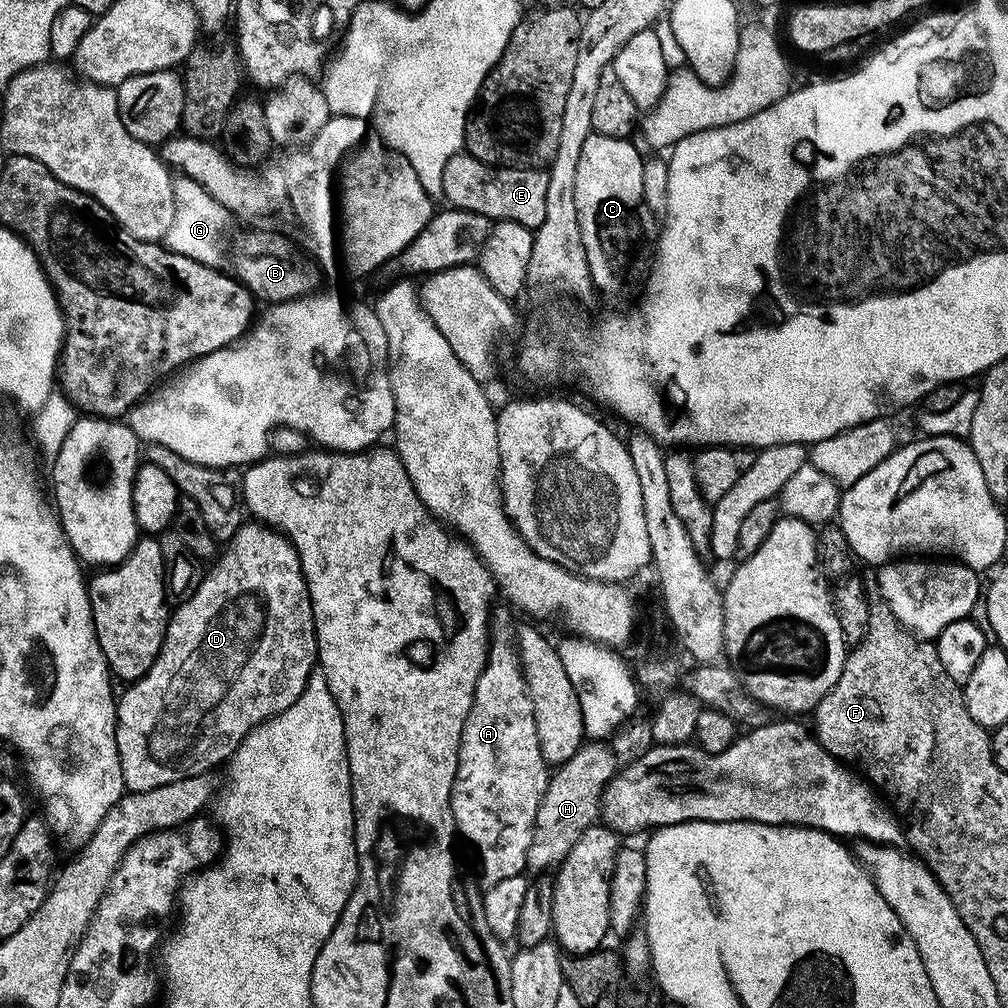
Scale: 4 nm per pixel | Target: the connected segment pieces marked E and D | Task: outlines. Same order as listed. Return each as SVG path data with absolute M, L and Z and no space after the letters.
M461 150L456 153L454 158L450 158L450 162L446 162L446 170L442 174L442 186L444 187L442 196L443 199L448 199L447 203L453 208L461 208L462 210L470 210L474 214L482 214L487 220L509 220L510 222L518 222L522 226L531 228L533 230L542 226L542 222L546 222L546 188L548 186L548 173L540 166L497 166L494 164L487 164L478 158L474 157L467 150Z
M246 522L234 534L234 538L227 541L228 548L215 557L212 569L208 568L203 573L203 580L196 592L189 600L181 603L171 613L168 621L168 629L164 635L164 645L154 666L140 680L133 680L127 685L124 693L119 693L116 702L116 741L118 742L118 754L122 762L122 778L128 792L145 792L154 790L160 786L173 784L179 780L185 780L191 776L203 776L206 772L219 769L225 762L232 759L236 747L240 745L260 724L264 724L270 718L282 714L302 694L306 682L312 677L312 673L318 664L316 650L316 623L312 613L312 599L306 586L306 578L302 574L300 559L296 548L283 532L277 532L275 528L269 528L259 522Z

